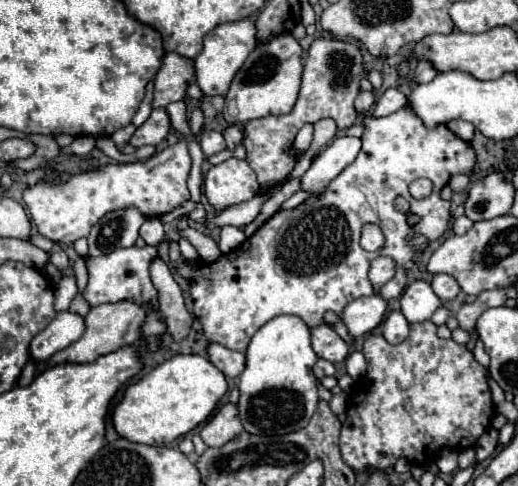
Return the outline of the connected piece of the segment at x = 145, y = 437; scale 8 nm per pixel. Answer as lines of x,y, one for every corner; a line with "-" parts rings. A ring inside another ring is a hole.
178,354
126,388
122,400
114,406
112,424
116,432
130,442
166,446
204,422
226,390
228,384
224,374
214,368
208,358

